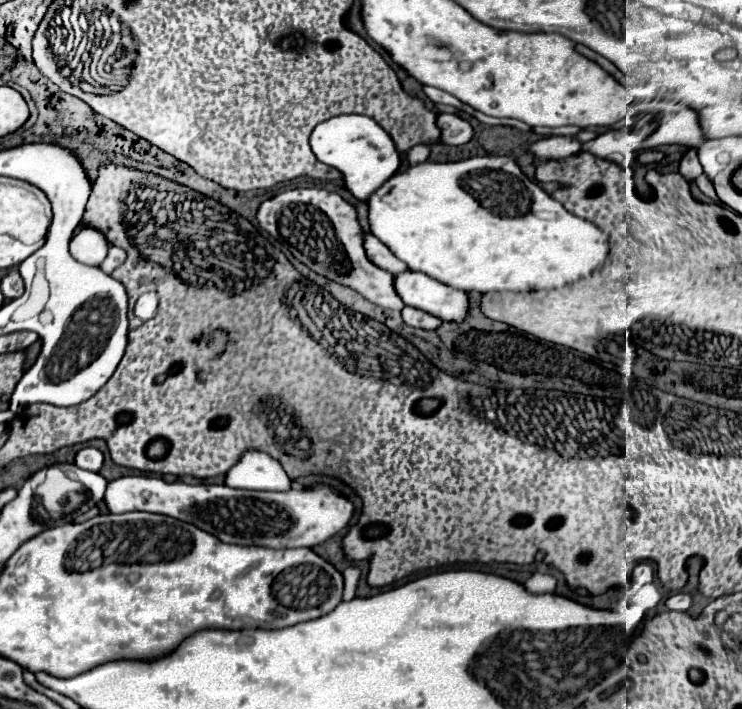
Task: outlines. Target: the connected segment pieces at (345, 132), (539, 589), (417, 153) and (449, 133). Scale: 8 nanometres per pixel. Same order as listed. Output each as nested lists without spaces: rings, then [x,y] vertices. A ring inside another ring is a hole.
[[[338,115],[320,123],[310,135],[310,147],[318,161],[342,173],[346,187],[360,201],[366,201],[400,167],[400,151],[392,137],[366,115]]]
[[[534,573],[528,581],[526,581],[526,591],[530,591],[532,595],[544,595],[544,593],[554,593],[556,587],[556,579],[550,573]]]
[[[416,145],[412,147],[408,153],[406,153],[406,159],[410,159],[410,165],[416,165],[416,163],[422,163],[430,157],[430,147],[428,145]]]
[[[440,113],[438,115],[438,127],[442,131],[442,135],[440,135],[442,145],[458,147],[458,145],[466,145],[474,137],[474,131],[472,131],[470,123],[460,119],[458,115]]]

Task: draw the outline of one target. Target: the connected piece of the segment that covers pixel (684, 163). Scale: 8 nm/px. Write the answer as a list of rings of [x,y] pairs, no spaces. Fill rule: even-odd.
[[[690,149],[684,157],[682,157],[682,161],[680,161],[680,169],[678,169],[678,173],[686,179],[686,181],[696,181],[704,171],[702,171],[702,165],[700,165],[700,161],[698,161],[698,157],[696,157],[696,153]]]

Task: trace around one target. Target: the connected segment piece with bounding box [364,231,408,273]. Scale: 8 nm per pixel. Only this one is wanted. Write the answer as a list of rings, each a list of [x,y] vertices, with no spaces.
[[[364,231],[364,249],[366,249],[368,259],[374,265],[378,265],[390,273],[402,273],[408,269],[398,257],[394,257],[394,253],[382,241],[378,241],[372,233],[366,233],[366,231]]]

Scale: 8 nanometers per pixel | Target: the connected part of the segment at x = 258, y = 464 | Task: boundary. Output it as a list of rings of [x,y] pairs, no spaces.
[[[252,451],[246,453],[226,473],[226,485],[250,491],[288,491],[292,487],[292,481],[276,459],[266,457],[266,453]]]

